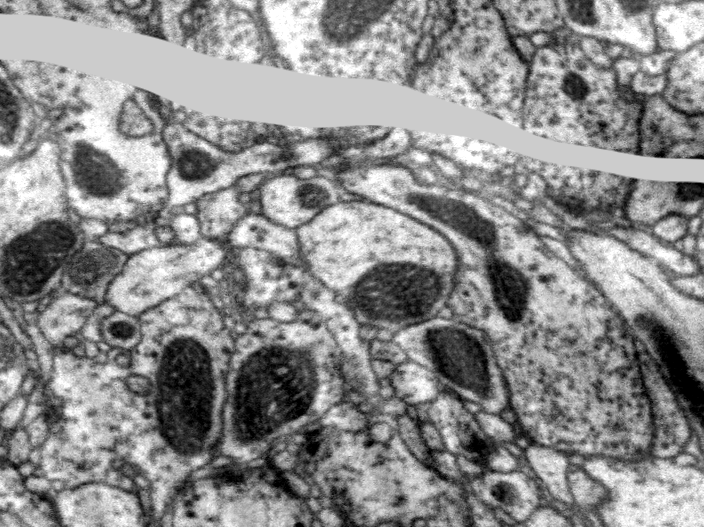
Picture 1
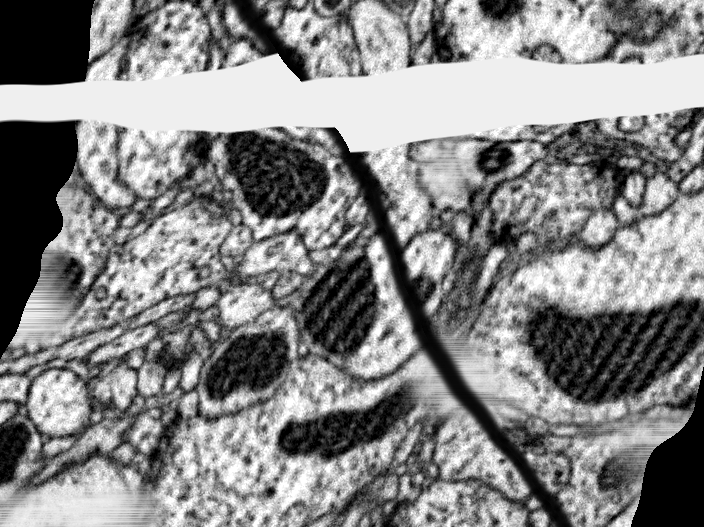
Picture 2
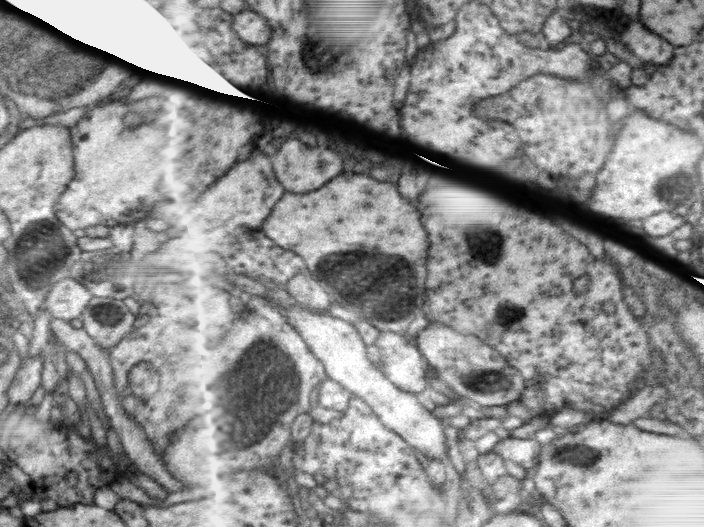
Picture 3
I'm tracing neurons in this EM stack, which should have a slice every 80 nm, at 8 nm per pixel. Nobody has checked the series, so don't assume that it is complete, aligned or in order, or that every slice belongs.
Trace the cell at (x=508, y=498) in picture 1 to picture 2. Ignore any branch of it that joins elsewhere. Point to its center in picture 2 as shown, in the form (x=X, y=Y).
(x=116, y=390)

